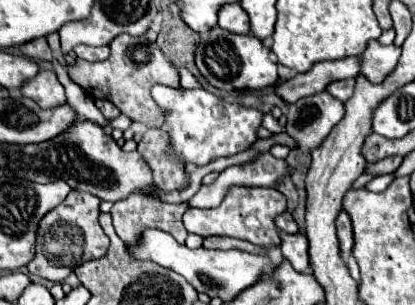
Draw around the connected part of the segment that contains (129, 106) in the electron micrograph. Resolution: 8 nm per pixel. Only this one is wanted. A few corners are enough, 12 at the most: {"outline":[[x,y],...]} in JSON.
{"outline":[[119,35],[109,59],[77,59],[69,77],[131,121],[161,127],[155,83],[179,71],[145,35]]}

